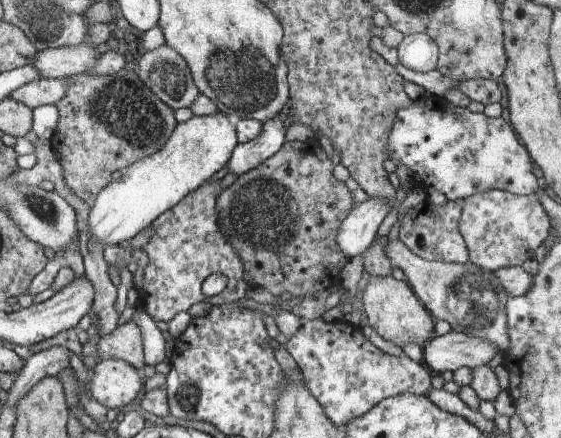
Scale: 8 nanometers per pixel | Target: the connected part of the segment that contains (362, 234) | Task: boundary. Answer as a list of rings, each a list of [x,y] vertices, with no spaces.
[[[376,197],[358,204],[344,219],[338,232],[337,241],[341,251],[349,257],[361,256],[374,242],[373,239],[391,208],[383,198]]]

